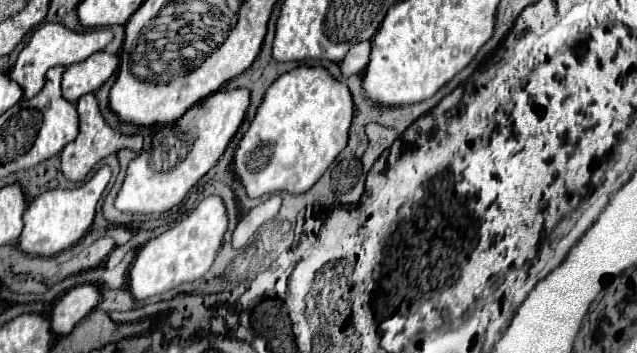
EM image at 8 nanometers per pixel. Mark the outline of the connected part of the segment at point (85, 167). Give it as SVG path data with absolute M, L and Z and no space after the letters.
M94 93L82 95L82 99L78 99L76 107L78 107L78 115L80 115L80 125L78 125L80 133L60 153L60 167L62 167L64 175L66 175L66 179L82 181L100 159L104 159L106 155L118 153L120 149L130 149L130 151L136 151L136 153L142 149L142 135L126 137L126 135L122 135L122 133L118 133L118 131L114 131L112 127L106 125L104 117L98 111L98 101L96 101Z

